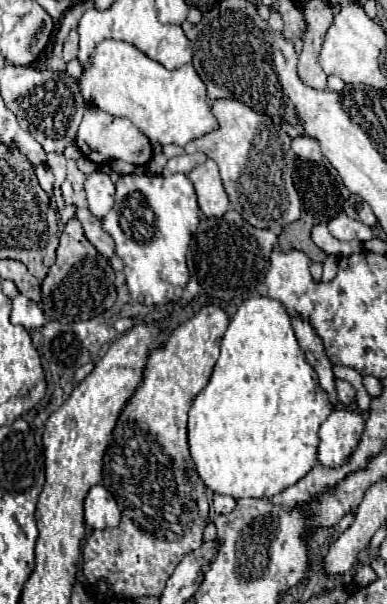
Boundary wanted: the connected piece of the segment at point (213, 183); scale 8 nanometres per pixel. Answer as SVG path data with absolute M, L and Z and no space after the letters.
M208 158L202 166L192 170L188 174L188 178L192 180L192 184L196 188L198 206L204 212L204 216L208 216L208 218L222 218L224 212L230 208L230 202L228 202L226 190L222 186L216 162L212 162Z

